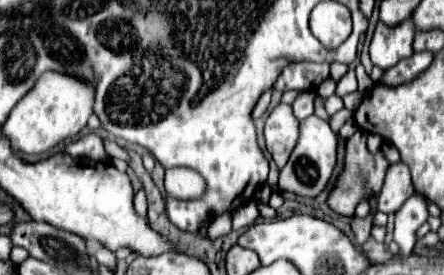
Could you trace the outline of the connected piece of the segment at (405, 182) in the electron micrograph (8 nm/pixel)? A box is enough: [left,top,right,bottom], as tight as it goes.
[377,163,413,213]

